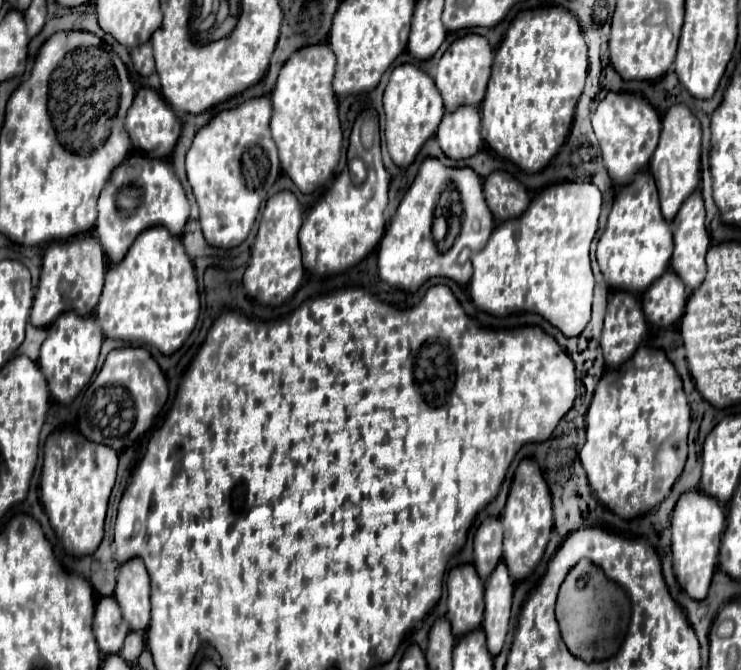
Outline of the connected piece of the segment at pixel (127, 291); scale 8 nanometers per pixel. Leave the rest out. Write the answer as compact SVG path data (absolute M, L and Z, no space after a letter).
M161 225L139 233L127 257L107 269L95 317L103 333L111 339L141 341L157 347L163 355L177 351L199 317L197 277L181 239L171 237Z

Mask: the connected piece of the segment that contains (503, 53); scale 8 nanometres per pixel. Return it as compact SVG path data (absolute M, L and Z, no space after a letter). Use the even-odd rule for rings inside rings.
M563 7L520 12L495 53L491 79L481 103L481 135L485 143L523 171L541 171L569 133L587 73L588 47L575 15Z

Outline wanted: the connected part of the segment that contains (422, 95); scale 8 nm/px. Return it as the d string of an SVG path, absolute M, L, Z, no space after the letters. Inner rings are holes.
M403 63L393 69L389 83L383 93L383 105L385 105L385 137L387 137L387 149L395 165L407 167L413 163L415 155L419 153L421 145L435 135L439 121L445 113L445 105L441 99L441 93L433 81L431 75L427 75L423 69Z

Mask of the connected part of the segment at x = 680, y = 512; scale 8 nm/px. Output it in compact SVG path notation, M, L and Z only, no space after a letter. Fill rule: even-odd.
M695 489L687 491L679 497L673 515L671 515L671 535L673 535L673 571L679 581L679 585L693 597L693 599L705 599L715 565L717 565L717 553L721 535L725 531L725 511L713 497L707 497L707 493Z

